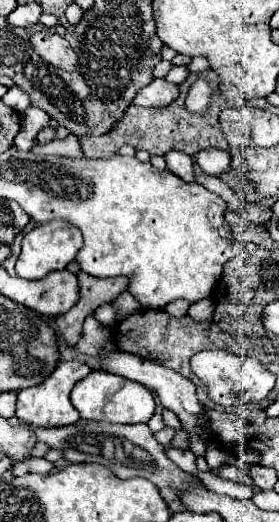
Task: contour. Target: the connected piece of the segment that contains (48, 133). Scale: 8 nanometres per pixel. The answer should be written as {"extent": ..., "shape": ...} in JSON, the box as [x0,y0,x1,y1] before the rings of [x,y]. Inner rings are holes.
{"extent":[39,126,69,144],"shape":[[[59,126],[59,128],[43,128],[41,134],[39,134],[39,144],[47,144],[51,140],[57,140],[57,138],[65,138],[69,136],[69,130]]]}

